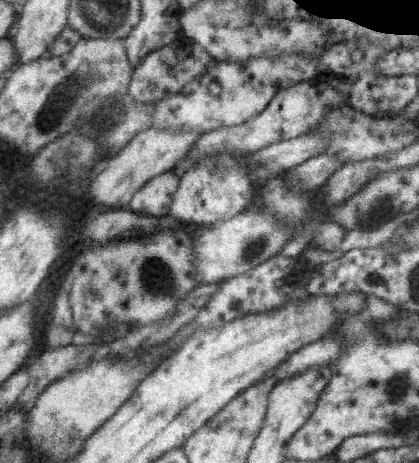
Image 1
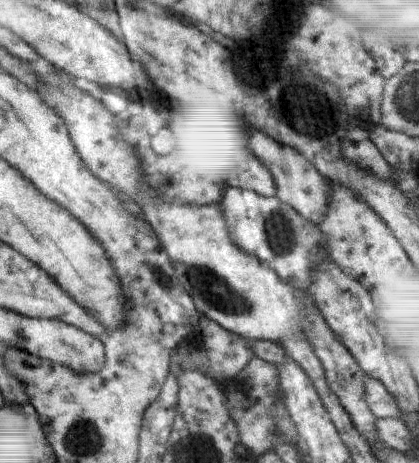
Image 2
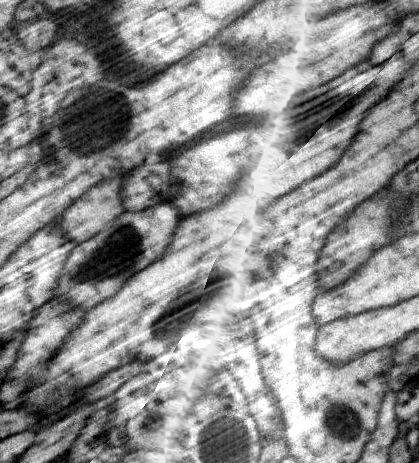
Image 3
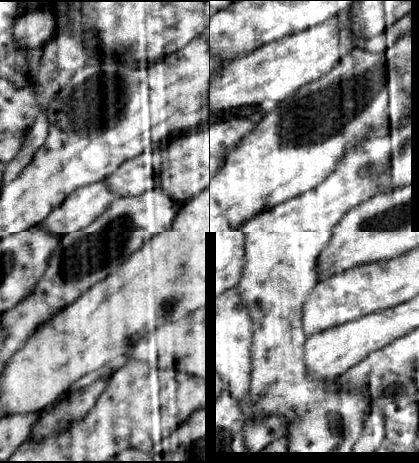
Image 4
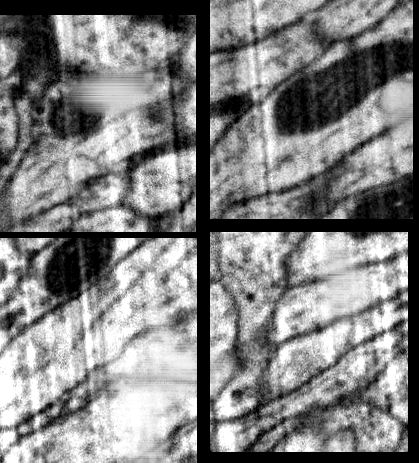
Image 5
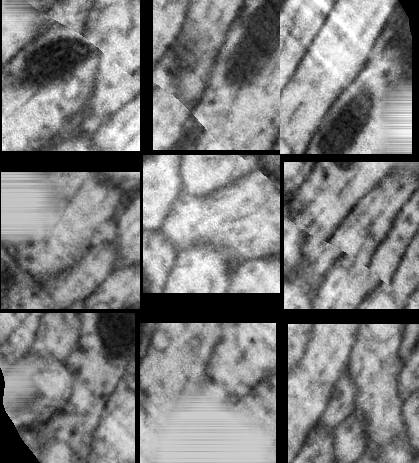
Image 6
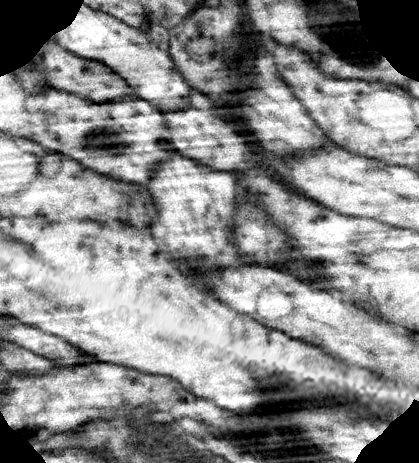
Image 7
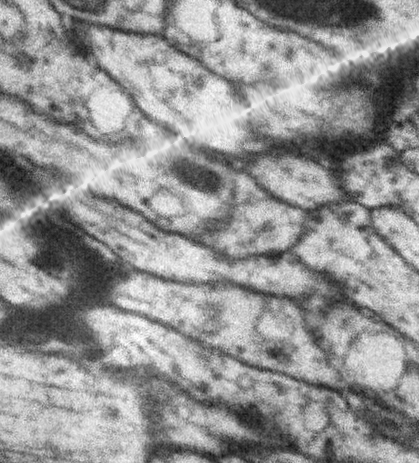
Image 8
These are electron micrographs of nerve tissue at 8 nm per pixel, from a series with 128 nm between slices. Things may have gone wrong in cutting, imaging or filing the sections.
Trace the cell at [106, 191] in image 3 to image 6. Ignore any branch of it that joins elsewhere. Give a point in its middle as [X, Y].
[58, 337]

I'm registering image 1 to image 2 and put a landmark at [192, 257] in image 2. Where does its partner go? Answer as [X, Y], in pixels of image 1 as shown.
[231, 251]

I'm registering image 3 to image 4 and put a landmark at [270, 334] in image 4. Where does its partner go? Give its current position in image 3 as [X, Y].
[273, 330]

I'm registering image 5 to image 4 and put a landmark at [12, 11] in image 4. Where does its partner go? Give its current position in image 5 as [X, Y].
[0, 25]

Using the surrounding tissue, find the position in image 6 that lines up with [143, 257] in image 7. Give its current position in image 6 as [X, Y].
[241, 284]

